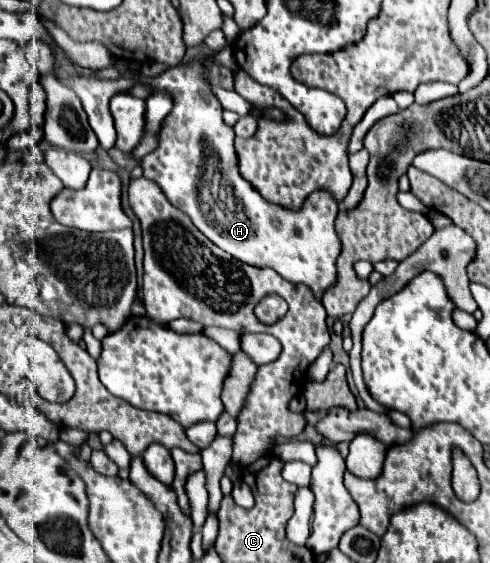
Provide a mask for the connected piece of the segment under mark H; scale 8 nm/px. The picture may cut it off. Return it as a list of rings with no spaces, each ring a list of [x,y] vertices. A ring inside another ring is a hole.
[[[116,60],[114,68],[120,72],[122,78],[130,78],[140,86],[148,86],[152,88],[152,92],[168,92],[174,100],[172,112],[164,118],[160,146],[146,156],[144,178],[156,182],[162,188],[168,202],[186,212],[192,224],[218,248],[232,254],[244,264],[258,268],[274,268],[288,282],[302,282],[312,288],[316,298],[322,298],[322,292],[336,282],[336,258],[340,254],[340,240],[334,230],[338,204],[332,202],[332,196],[328,192],[324,194],[324,190],[318,190],[310,194],[310,198],[302,204],[302,210],[284,210],[266,202],[248,182],[244,182],[244,178],[238,172],[238,160],[234,152],[234,130],[226,126],[226,122],[222,120],[222,104],[212,92],[204,62],[192,60],[154,78],[144,78],[140,74],[140,68],[130,68],[126,60]]]

